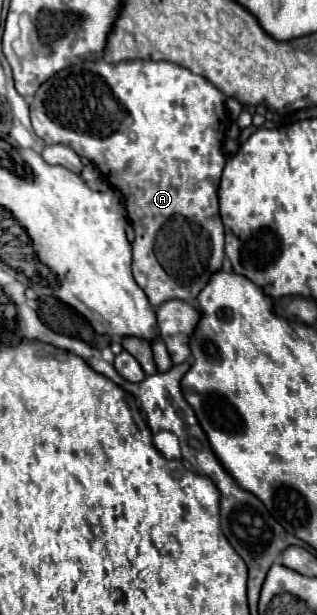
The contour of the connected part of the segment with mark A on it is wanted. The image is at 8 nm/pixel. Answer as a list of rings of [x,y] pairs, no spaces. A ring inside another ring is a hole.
[[[133,59],[133,61],[121,61],[121,63],[105,63],[105,61],[81,61],[77,65],[71,65],[69,69],[63,69],[61,73],[55,73],[45,81],[33,101],[31,101],[31,123],[33,131],[39,139],[43,139],[47,145],[63,143],[69,145],[79,157],[89,157],[91,163],[101,171],[101,175],[117,187],[127,205],[127,217],[135,229],[135,243],[133,243],[133,277],[137,285],[147,291],[147,299],[151,307],[159,307],[163,301],[169,299],[183,299],[183,301],[195,301],[199,291],[207,285],[209,275],[221,269],[223,263],[223,223],[219,217],[219,197],[217,189],[221,183],[221,173],[225,167],[225,153],[223,153],[223,139],[225,139],[225,125],[229,125],[227,109],[225,109],[225,95],[211,85],[205,77],[191,73],[189,69],[169,63],[169,61],[145,61],[145,59]]]

